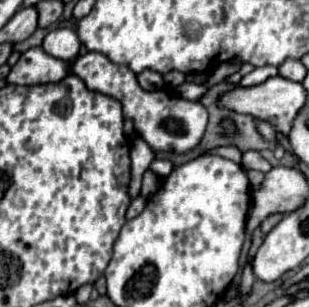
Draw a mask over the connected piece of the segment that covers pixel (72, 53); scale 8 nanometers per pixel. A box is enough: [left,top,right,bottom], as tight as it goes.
[43,28,79,60]

